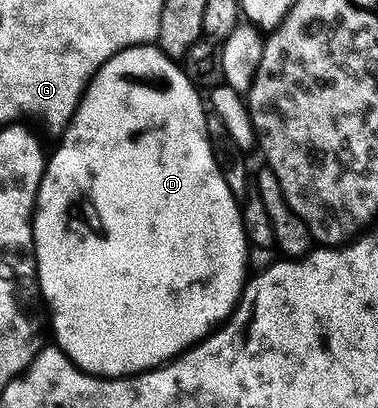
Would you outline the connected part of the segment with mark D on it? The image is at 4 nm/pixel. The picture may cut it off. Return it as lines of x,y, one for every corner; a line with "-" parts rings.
148,43
146,45
134,45
109,59
91,77
91,82
87,84
87,89
83,92
83,97
79,100
79,106
75,108
75,113
71,116
71,124
63,130
59,146
55,149
55,154
48,156
45,161
43,179
39,184
39,194
35,200
35,216
31,222
31,230
35,236
35,272
39,274
39,292
45,302
46,312
49,314
49,329
55,332
54,344
63,350
69,360
84,373
91,373
95,377
133,377
140,373
145,373
149,369
156,369
158,365
165,365
169,361
175,360
180,353
190,349
193,345
198,345
208,333
223,324
230,317
231,312
239,304
239,296
243,293
243,287
249,277
247,267
247,250
249,242
243,230
243,210
240,202
235,200
233,191
229,191
229,183
221,175
217,167
217,159
211,150
211,144
207,138
207,113
205,112
205,101
199,98
200,90
187,78
186,73
172,58
164,55
158,44

